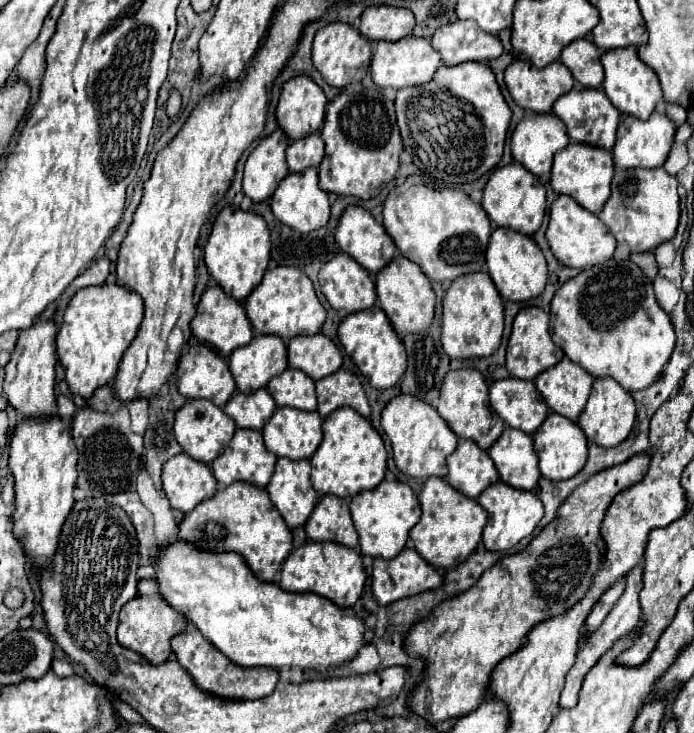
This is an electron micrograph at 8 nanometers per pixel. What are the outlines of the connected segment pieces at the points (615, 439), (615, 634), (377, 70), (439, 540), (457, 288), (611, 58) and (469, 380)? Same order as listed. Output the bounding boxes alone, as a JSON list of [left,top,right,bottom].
[[578,378,636,448],[560,566,642,708],[370,36,440,88],[410,478,486,568],[442,272,504,358],[602,48,662,120],[438,368,504,450]]

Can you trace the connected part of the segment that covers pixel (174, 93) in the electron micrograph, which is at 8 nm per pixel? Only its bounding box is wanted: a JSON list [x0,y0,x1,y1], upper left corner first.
[166,89,181,118]

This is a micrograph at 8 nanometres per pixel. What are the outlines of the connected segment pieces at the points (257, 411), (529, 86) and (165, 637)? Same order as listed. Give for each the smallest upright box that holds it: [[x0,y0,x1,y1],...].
[[224,388,276,430],[504,60,574,112],[118,580,188,664]]

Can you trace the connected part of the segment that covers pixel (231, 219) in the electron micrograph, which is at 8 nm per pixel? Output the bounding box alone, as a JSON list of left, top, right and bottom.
[204,208,270,300]

